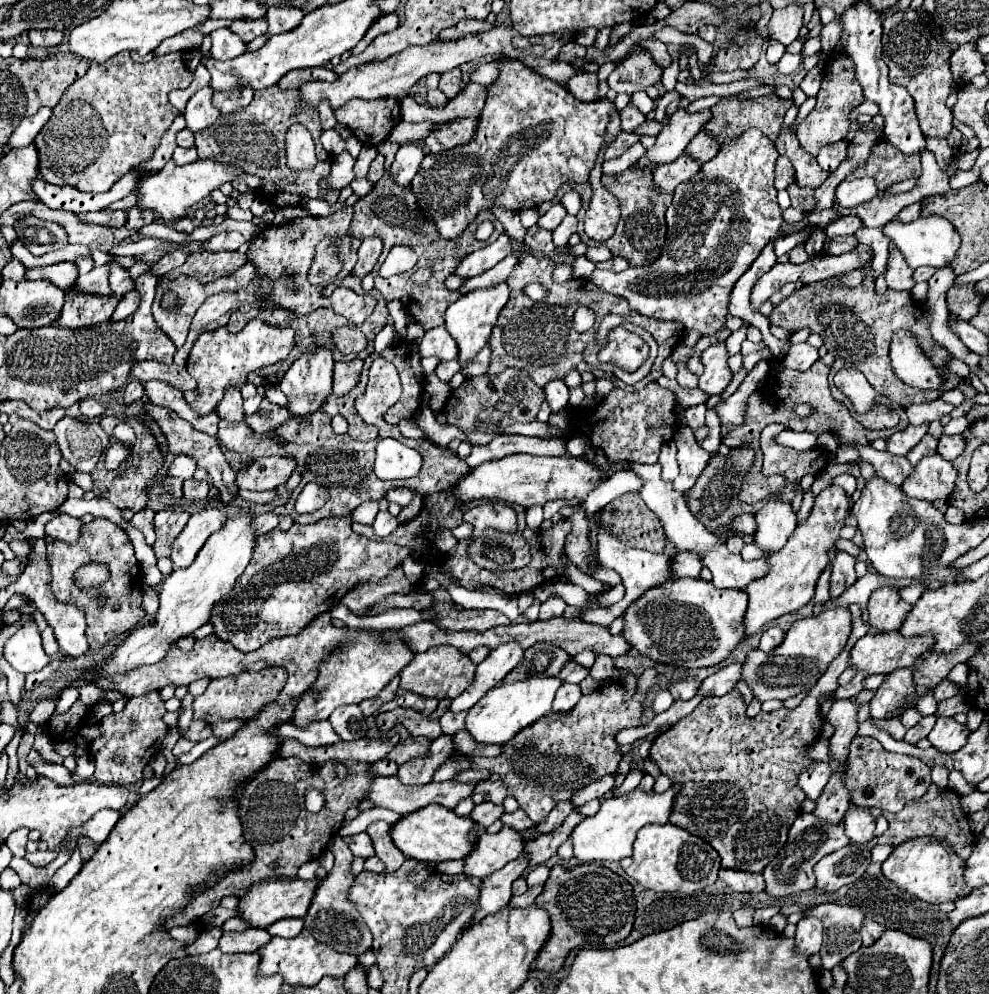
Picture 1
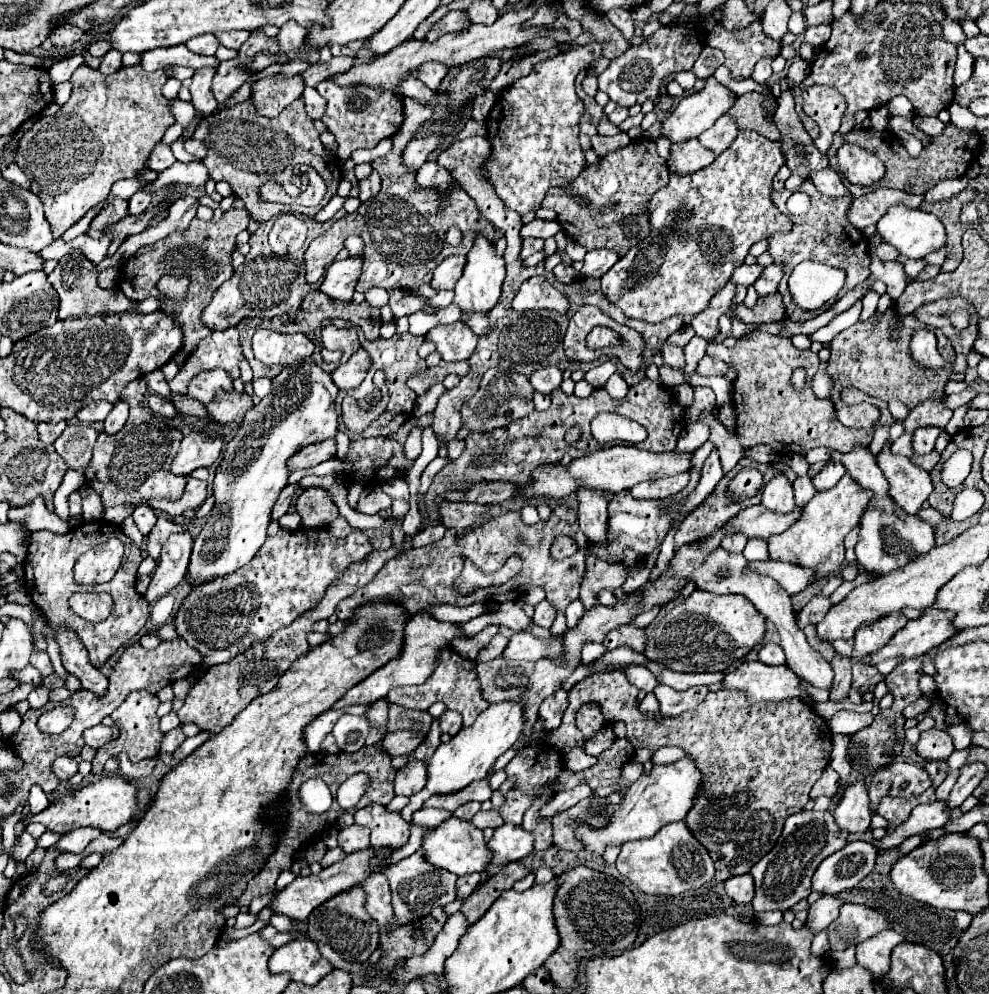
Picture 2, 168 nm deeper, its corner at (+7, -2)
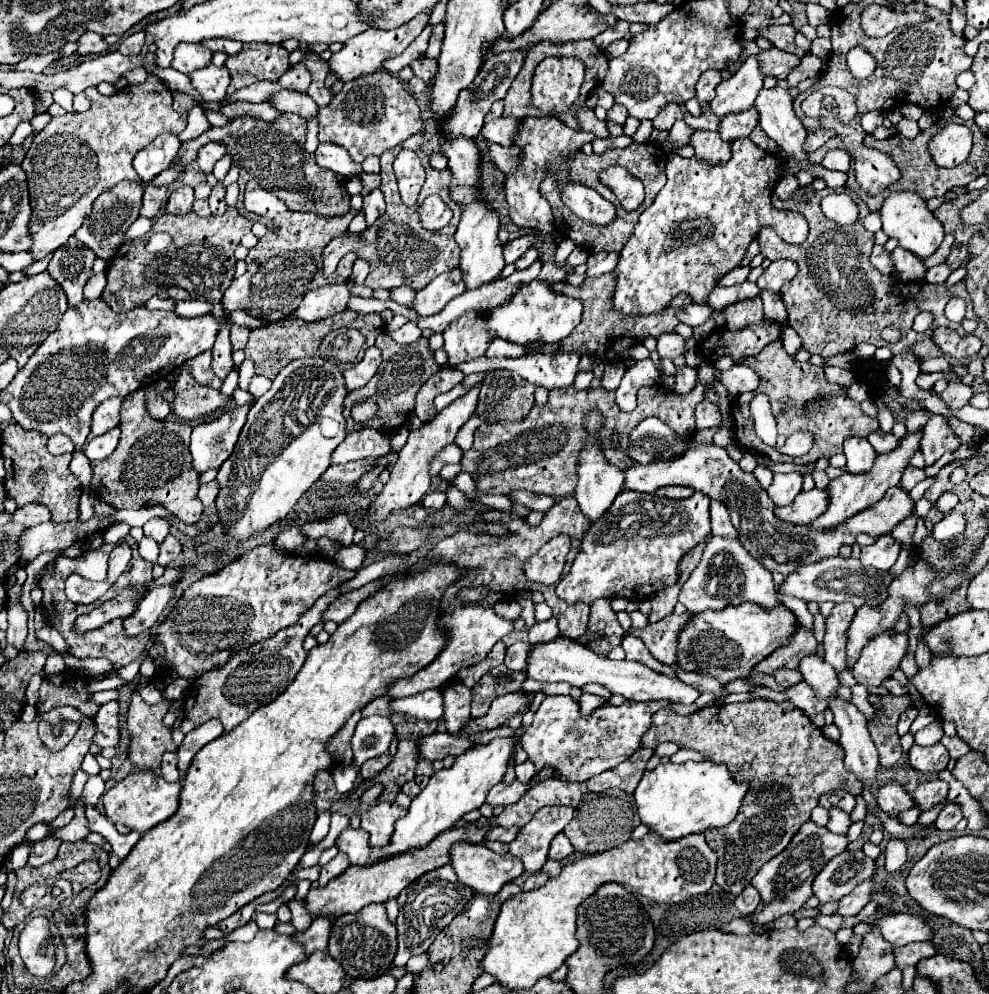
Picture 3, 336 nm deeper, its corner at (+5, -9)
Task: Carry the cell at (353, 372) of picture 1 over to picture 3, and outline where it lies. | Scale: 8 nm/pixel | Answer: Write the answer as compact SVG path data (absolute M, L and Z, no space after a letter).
M376 345L370 347L370 349L366 349L364 359L362 359L360 363L356 363L354 367L350 367L350 369L344 371L346 387L348 387L350 391L364 387L364 385L372 379L372 375L376 373L376 369L378 369L378 365L380 365L380 359L382 359L382 353L380 353L380 349L378 349Z

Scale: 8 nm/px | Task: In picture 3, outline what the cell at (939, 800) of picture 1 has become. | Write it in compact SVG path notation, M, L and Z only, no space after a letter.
M890 781L890 783L884 783L882 787L878 787L876 801L878 801L878 807L892 817L896 817L900 811L914 807L912 797L904 791L904 787L898 781Z

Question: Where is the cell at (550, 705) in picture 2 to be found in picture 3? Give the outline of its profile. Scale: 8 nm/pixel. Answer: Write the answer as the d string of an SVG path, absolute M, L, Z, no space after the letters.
M548 695L534 713L534 721L524 733L520 745L534 763L536 773L542 769L552 769L552 777L580 783L616 767L634 751L638 751L642 735L652 725L652 715L668 705L668 701L624 701L620 707L604 703L590 715L582 715L580 703L570 695Z

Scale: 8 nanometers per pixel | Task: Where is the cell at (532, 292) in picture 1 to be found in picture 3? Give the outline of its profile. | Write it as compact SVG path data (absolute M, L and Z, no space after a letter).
M544 261L538 277L528 285L522 285L504 305L490 309L488 315L478 311L468 311L456 321L452 321L444 329L444 349L448 351L448 363L458 365L462 361L482 357L492 339L504 339L520 345L532 341L556 343L566 339L572 333L572 329L580 323L584 307L578 299L556 293L552 289L554 283L556 283L556 263Z

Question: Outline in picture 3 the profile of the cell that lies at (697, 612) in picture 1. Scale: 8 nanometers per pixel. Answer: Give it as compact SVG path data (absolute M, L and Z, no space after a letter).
M742 603L722 611L702 611L700 615L692 615L692 621L680 631L678 665L700 675L710 675L720 683L748 677L752 667L778 647L784 647L798 627L798 617L784 605L764 609L756 603Z

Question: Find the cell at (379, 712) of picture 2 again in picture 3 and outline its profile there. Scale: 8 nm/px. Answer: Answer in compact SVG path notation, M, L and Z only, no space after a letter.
M398 739L392 741L392 747L390 747L388 755L380 755L380 757L376 757L376 759L368 759L368 761L362 765L362 777L364 777L364 779L374 779L378 773L382 773L382 771L388 767L388 763L392 761L392 757L396 755L396 743L398 743Z

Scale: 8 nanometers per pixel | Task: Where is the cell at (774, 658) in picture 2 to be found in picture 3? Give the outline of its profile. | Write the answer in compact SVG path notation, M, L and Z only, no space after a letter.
M780 669L780 671L776 671L774 679L776 679L776 683L778 683L780 689L788 689L788 687L800 683L802 675L800 675L798 669Z

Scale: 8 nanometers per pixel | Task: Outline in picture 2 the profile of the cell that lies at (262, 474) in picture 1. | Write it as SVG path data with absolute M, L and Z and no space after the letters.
M328 438L324 442L318 442L318 444L310 444L310 446L304 446L302 450L294 452L286 466L290 468L290 472L294 470L304 470L304 468L312 468L324 460L330 460L336 456L336 442L334 438Z

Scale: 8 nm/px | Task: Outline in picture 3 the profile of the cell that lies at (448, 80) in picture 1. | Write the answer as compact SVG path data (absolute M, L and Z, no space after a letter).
M422 57L422 59L416 59L410 63L412 71L416 77L424 79L426 83L432 83L434 79L434 73L436 73L436 59L428 59L428 57Z

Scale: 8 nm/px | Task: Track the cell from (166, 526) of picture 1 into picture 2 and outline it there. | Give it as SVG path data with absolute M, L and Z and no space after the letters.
M160 516L158 522L154 524L152 532L148 534L148 554L150 554L154 560L158 560L158 556L160 556L160 548L162 548L162 544L166 542L166 538L168 538L170 534L174 534L174 532L182 532L182 530L184 530L184 526L172 522L172 520L164 518L164 516Z

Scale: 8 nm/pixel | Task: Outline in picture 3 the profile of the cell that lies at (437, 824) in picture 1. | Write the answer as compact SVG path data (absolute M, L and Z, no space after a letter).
M472 843L452 847L452 865L460 883L482 895L496 895L506 883L524 873L524 865L518 857L510 853L498 855L484 845Z

